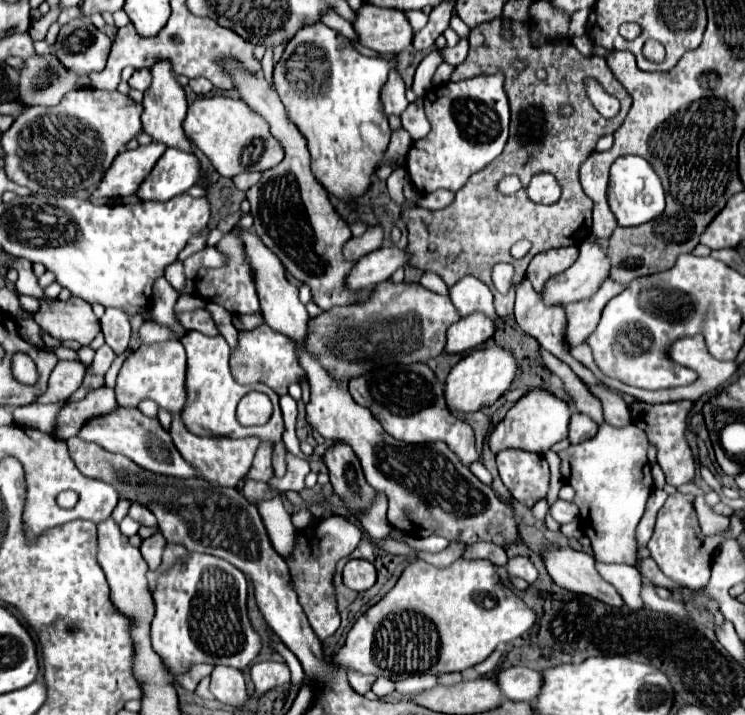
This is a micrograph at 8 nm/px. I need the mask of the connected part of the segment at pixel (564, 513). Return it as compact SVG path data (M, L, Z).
M557 500L557 502L551 506L551 516L553 516L559 524L567 524L567 522L575 520L577 514L579 514L579 508L577 508L573 502Z

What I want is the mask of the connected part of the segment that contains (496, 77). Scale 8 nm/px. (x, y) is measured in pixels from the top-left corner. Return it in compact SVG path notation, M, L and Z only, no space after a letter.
M497 72L491 76L481 74L481 76L461 80L461 82L447 82L447 84L433 86L437 92L425 94L423 104L425 104L425 114L431 122L431 132L425 138L413 142L407 154L407 174L417 192L429 194L439 188L457 192L461 186L465 186L471 174L485 168L503 152L507 134L509 134L509 102L505 98L503 78L505 78L503 72Z

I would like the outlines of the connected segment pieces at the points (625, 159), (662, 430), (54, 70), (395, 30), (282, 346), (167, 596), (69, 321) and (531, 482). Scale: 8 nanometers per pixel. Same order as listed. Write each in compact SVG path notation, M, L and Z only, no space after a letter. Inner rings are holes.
M635 154L621 156L613 162L607 198L609 198L609 206L611 206L619 226L645 224L645 222L657 218L657 214L661 214L665 210L665 190L661 186L661 180L659 180L655 168L651 166L651 162L647 158L635 156Z
M679 400L679 402L665 402L665 404L647 404L647 402L631 402L631 420L635 426L641 426L649 438L651 444L657 446L657 462L661 470L665 472L667 484L681 486L685 482L691 482L695 478L695 462L689 450L689 444L685 442L685 428L687 428L687 416L691 410L691 400Z
M53 50L29 56L19 70L17 102L25 108L57 106L67 92L81 88L79 80L81 76L65 68Z
M371 4L361 6L357 22L353 24L363 46L385 54L401 54L413 44L413 28L401 10L377 8Z
M265 324L257 326L251 332L239 332L239 346L231 354L231 358L233 358L233 374L237 374L239 382L269 384L279 396L287 394L287 386L291 382L299 382L299 378L305 376L301 366L297 366L293 342L289 342L289 338L285 338L283 334L269 330L269 326L265 326Z
M193 554L187 562L173 566L169 574L161 576L153 600L157 610L151 624L151 646L161 656L165 668L173 674L173 678L189 672L193 664L203 664L203 662L225 664L245 670L259 656L263 640L253 628L247 614L247 580L245 574L227 560L209 554Z
M69 298L67 302L47 304L41 300L41 308L35 314L35 322L57 340L75 340L79 344L91 344L99 332L99 320L93 314L89 302L81 298Z
M501 450L497 468L515 500L533 506L549 490L549 464L543 454L527 450Z

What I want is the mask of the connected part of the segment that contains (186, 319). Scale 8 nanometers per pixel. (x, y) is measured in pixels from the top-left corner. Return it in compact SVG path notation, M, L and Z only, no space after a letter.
M205 308L195 310L195 312L175 312L175 318L185 330L197 330L205 336L219 336L213 316Z

